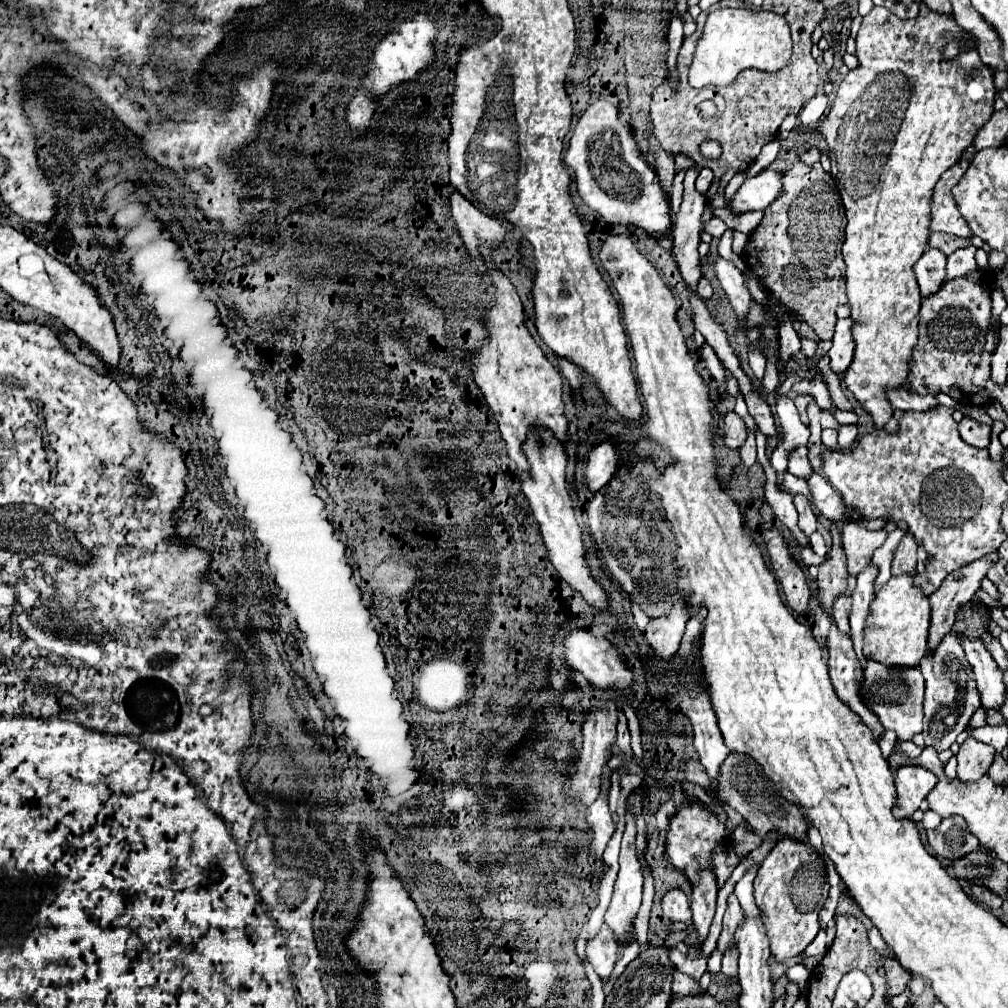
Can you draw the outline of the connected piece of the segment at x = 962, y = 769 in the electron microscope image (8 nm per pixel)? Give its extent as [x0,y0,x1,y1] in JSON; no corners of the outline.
[956,728,994,782]

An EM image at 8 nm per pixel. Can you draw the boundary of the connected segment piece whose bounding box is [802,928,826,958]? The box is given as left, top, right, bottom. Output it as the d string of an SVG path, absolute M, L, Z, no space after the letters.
M820 928L820 932L818 932L818 934L816 934L816 938L812 940L812 944L804 950L802 958L806 958L806 956L822 958L822 956L824 956L824 952L826 952L826 930L824 930L824 928Z

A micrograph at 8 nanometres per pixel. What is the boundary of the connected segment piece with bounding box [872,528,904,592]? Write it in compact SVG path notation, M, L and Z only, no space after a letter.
M894 530L888 534L886 542L874 552L872 556L872 564L878 568L878 574L876 574L876 580L874 580L874 590L878 592L882 588L882 584L886 584L890 578L892 578L892 572L890 572L890 562L892 562L892 554L900 542L900 538L904 536L902 530Z

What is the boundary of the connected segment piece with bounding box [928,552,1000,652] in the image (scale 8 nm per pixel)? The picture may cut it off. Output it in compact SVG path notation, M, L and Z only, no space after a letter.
M992 552L962 566L960 570L954 570L952 574L948 574L942 586L930 596L932 626L930 626L928 652L934 650L934 646L938 646L938 640L942 640L942 636L950 632L956 610L976 594L982 578L998 560L1000 560L998 552Z

